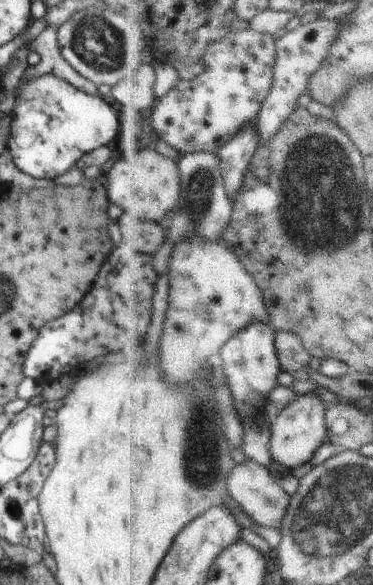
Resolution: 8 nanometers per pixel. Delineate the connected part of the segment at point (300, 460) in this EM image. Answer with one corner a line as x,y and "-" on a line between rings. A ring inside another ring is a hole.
299,395
297,401
291,403
274,423
271,447
273,459
289,467
297,476
311,468
317,451
329,441
328,410
323,397

